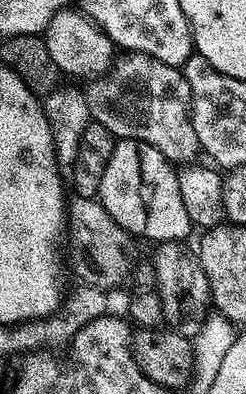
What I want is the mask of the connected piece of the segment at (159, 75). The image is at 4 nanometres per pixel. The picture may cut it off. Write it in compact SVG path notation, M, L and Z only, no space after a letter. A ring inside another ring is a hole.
M125 52L106 72L84 85L89 115L115 138L138 140L155 146L174 165L196 161L199 145L189 117L191 90L181 68L172 68L142 52Z

